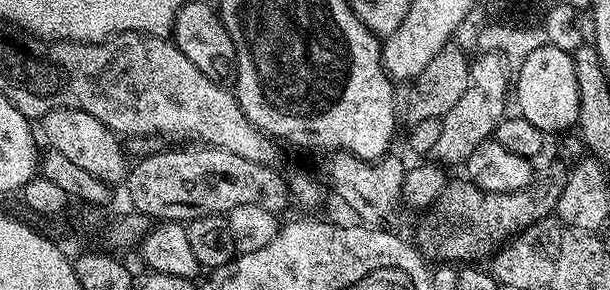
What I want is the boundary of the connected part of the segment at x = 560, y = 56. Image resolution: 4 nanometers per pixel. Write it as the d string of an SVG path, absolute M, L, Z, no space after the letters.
M548 43L531 51L515 69L515 101L516 97L516 112L527 119L527 123L535 123L539 131L553 135L572 130L579 115L579 82L575 79L572 53Z

